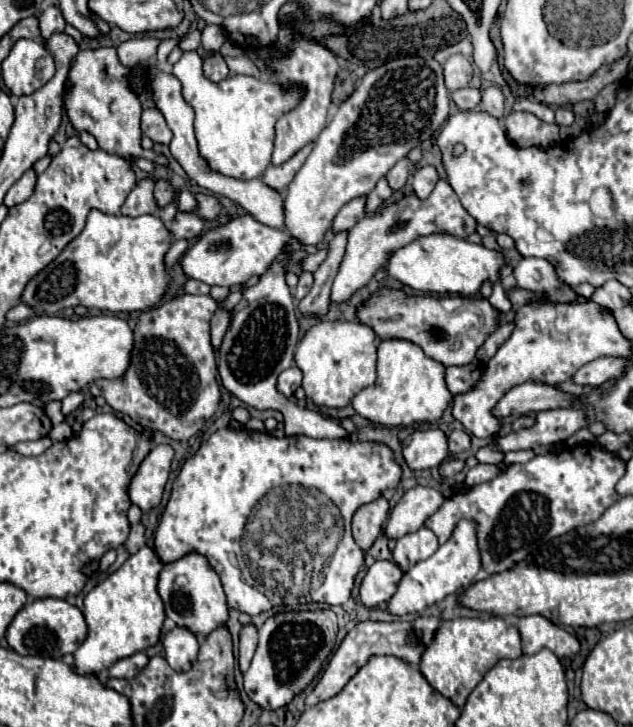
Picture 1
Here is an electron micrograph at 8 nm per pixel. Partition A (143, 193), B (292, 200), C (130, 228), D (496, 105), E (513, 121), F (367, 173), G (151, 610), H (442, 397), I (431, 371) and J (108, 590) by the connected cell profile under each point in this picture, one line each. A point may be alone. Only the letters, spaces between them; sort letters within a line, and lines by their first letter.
A
B F
C
D
E
G J
H I

